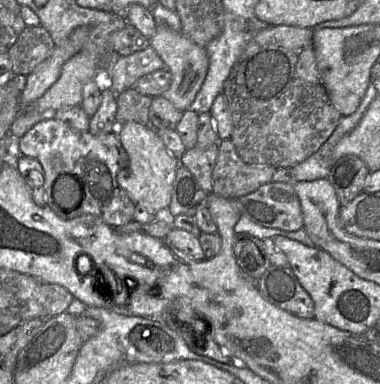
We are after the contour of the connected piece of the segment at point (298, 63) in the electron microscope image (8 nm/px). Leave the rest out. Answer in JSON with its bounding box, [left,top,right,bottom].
[222,25,342,169]

